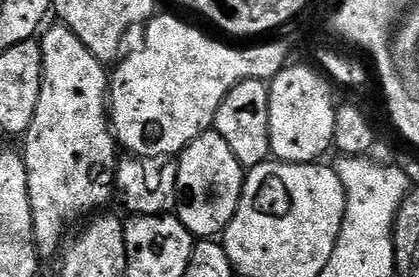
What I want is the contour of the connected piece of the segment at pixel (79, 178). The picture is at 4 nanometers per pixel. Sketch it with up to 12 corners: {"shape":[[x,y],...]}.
{"shape":[[68,25],[22,148],[41,254],[113,200],[109,70]]}

